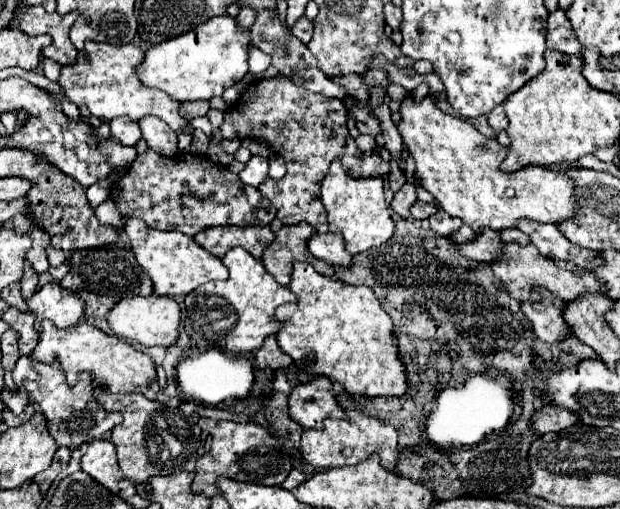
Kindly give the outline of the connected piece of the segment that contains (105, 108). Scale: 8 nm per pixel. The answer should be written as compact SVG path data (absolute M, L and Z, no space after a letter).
M87 43L85 51L79 55L77 63L61 69L59 83L65 89L65 97L77 107L87 107L91 115L111 121L119 115L129 115L139 121L145 115L155 115L163 119L173 131L179 131L189 125L189 119L179 113L181 103L171 99L163 91L145 87L137 77L137 65L143 61L143 51L135 45L111 47L107 43Z

